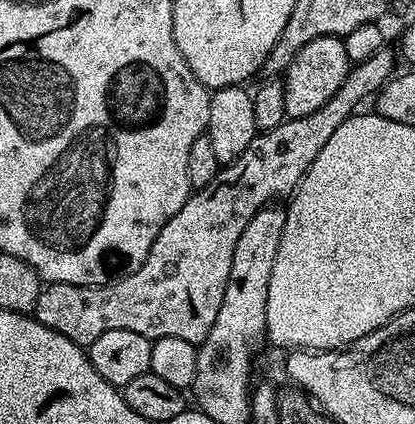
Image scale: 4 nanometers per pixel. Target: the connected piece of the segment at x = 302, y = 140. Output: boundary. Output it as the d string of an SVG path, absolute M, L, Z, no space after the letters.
M389 47L380 49L379 51L375 51L375 55L371 55L371 59L363 59L356 62L350 68L349 74L343 79L339 91L335 91L335 95L331 95L331 99L327 103L323 103L323 107L319 107L319 111L311 111L311 115L303 115L302 117L290 117L283 123L279 123L279 127L275 127L271 131L267 131L266 133L258 132L257 137L251 139L251 144L247 146L247 151L243 151L243 155L239 155L239 159L235 159L231 164L218 169L215 179L211 179L211 183L207 183L207 187L190 192L189 198L183 203L183 207L179 207L179 211L175 211L175 215L171 215L171 219L165 224L163 231L159 231L155 243L151 243L151 251L147 255L143 267L139 267L139 271L135 271L126 277L121 277L118 281L111 281L107 285L46 284L42 288L39 299L31 311L32 316L36 317L39 323L43 323L55 331L59 331L59 335L67 335L67 339L71 339L76 345L82 347L88 347L91 343L95 343L95 339L99 339L99 335L103 335L103 331L119 331L120 329L135 331L139 335L150 339L156 339L158 337L187 339L187 343L195 346L200 345L202 341L207 339L207 331L211 331L211 323L215 323L215 315L219 315L219 307L223 303L223 291L227 291L227 279L231 275L231 259L235 256L235 243L239 243L239 235L243 235L243 227L247 227L247 223L251 223L251 215L255 215L255 211L280 202L277 201L280 197L288 198L293 190L297 188L298 183L304 181L305 172L310 169L311 163L315 163L315 155L319 155L323 151L323 147L329 145L331 135L335 135L335 131L339 131L345 122L356 114L353 112L356 111L357 104L360 101L367 100L368 97L370 100L370 98L385 86L394 72L393 53L391 49Z

